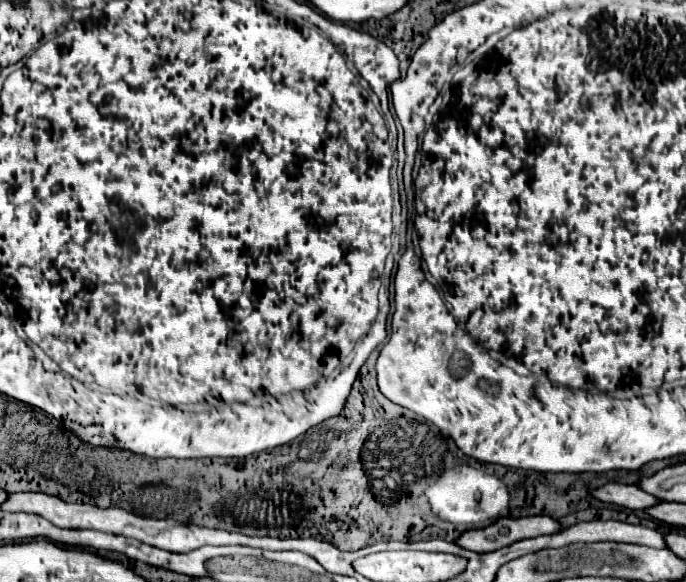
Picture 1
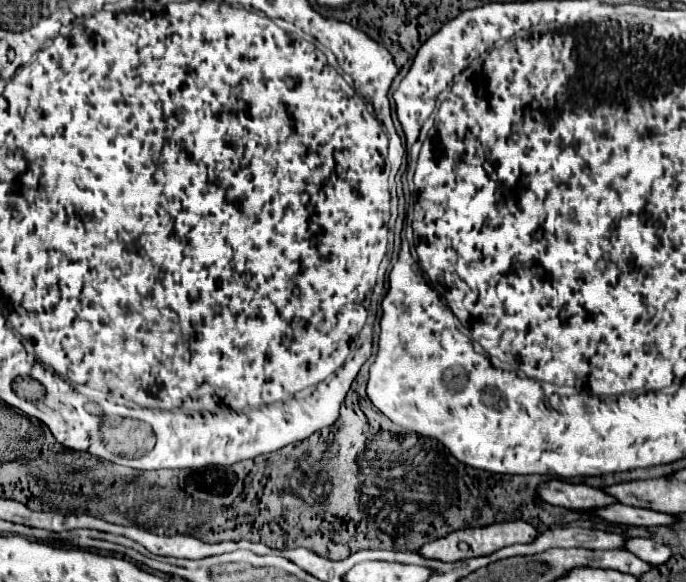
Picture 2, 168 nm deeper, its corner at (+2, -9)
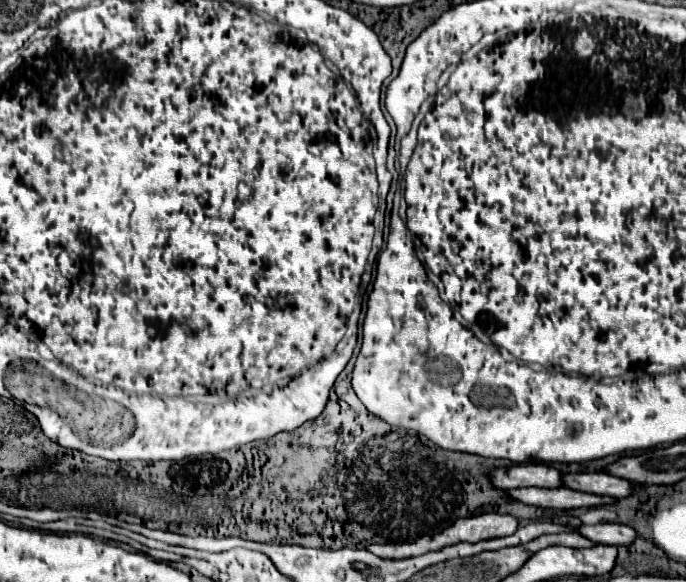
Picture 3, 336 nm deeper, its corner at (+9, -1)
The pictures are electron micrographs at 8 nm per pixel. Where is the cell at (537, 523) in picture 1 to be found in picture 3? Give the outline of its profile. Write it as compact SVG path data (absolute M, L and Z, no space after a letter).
M482 513L476 517L466 517L466 519L458 519L454 521L450 527L446 527L442 533L438 535L424 535L414 543L386 543L386 545L368 545L366 549L382 559L404 559L404 557L414 557L414 555L422 555L422 553L430 553L430 551L438 551L444 549L448 545L456 545L460 541L466 543L478 543L478 541L486 541L486 539L494 539L494 537L506 537L510 533L514 533L518 529L520 521L512 515L500 515L500 513Z

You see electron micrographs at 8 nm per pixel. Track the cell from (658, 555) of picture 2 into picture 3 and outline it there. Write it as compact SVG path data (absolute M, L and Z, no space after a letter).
M596 523L596 525L580 525L576 529L582 537L594 541L594 543L604 543L604 545L630 545L634 537L638 537L628 525L620 523Z

